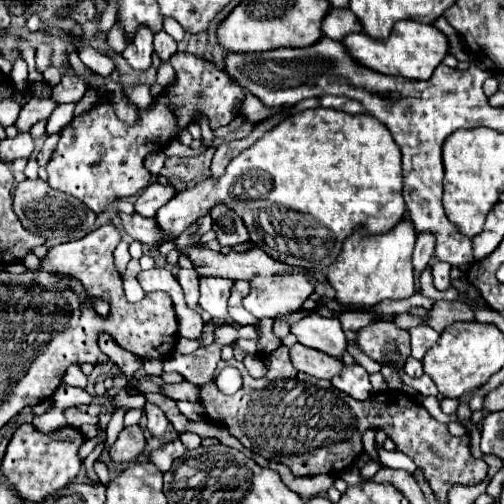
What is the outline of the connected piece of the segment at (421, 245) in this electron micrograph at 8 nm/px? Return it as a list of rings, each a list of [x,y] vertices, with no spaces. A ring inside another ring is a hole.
[[[418,235],[418,243],[414,249],[414,273],[422,273],[432,257],[432,239],[428,235]]]

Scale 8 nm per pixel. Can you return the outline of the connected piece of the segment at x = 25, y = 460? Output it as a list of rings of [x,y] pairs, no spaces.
[[[24,423],[16,429],[14,437],[8,443],[6,455],[2,459],[2,475],[6,477],[10,487],[14,487],[20,497],[24,497],[24,501],[40,503],[48,495],[54,495],[56,491],[66,487],[78,475],[78,469],[82,465],[78,449],[84,441],[86,437],[82,435],[82,431],[70,425],[52,433],[42,433],[34,425]]]

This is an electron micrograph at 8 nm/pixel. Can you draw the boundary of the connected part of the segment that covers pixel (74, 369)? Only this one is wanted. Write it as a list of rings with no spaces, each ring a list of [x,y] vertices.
[[[70,365],[68,367],[68,371],[66,371],[66,375],[64,375],[64,383],[68,383],[68,385],[72,385],[72,387],[86,387],[86,383],[88,383],[88,377],[82,373],[82,369],[80,369],[80,365]]]

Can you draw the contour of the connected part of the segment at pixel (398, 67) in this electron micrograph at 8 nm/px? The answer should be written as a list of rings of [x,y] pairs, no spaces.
[[[400,21],[394,25],[390,37],[380,43],[374,39],[368,39],[364,33],[346,35],[342,43],[364,63],[366,67],[372,67],[374,71],[386,73],[386,75],[402,75],[406,79],[430,79],[432,71],[442,63],[442,59],[448,55],[448,37],[434,25],[418,23],[418,21]]]

